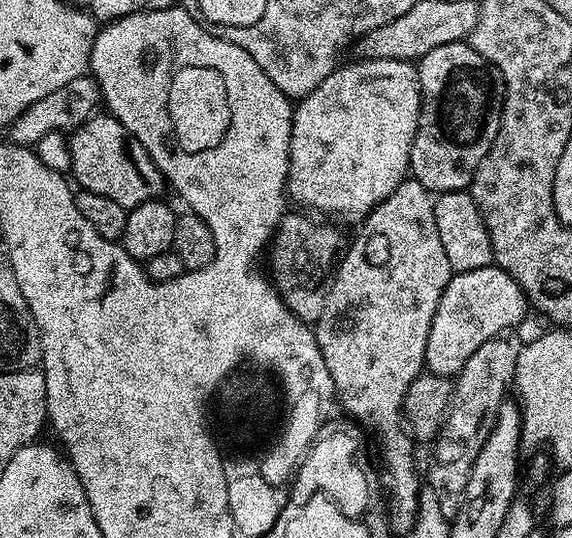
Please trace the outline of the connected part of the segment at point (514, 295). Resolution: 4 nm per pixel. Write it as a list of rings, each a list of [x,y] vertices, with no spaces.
[[[498,266],[453,274],[438,301],[438,309],[434,309],[434,321],[430,321],[430,337],[426,337],[424,354],[425,368],[434,375],[459,375],[462,365],[466,365],[478,345],[503,336],[507,327],[522,322],[524,310],[527,312],[529,307],[518,281]]]

